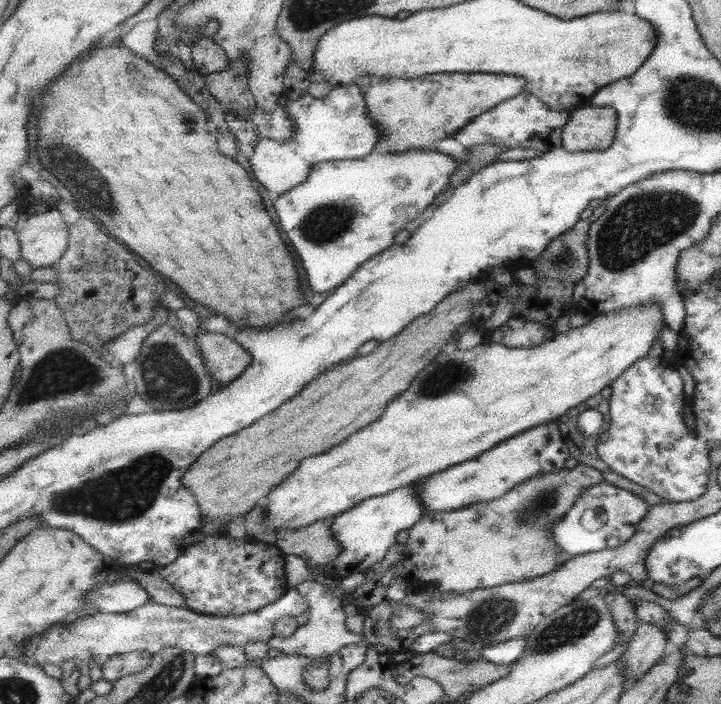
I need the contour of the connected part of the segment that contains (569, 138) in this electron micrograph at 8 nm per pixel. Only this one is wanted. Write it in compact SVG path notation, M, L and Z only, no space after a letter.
M585 106L573 109L560 132L560 146L567 152L603 151L609 148L616 129L613 107Z

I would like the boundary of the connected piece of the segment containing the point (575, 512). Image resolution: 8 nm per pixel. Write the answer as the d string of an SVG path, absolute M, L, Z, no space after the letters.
M601 481L588 486L564 512L564 516L552 522L552 541L563 554L561 558L615 548L634 535L637 523L644 517L648 507L636 494Z

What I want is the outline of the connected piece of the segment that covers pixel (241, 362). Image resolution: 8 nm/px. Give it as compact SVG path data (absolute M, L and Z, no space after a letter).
M196 327L195 341L200 346L204 365L210 375L222 385L239 378L248 369L253 357L235 338Z

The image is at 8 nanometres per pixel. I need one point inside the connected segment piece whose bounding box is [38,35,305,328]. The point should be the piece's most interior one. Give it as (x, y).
(133, 148)

